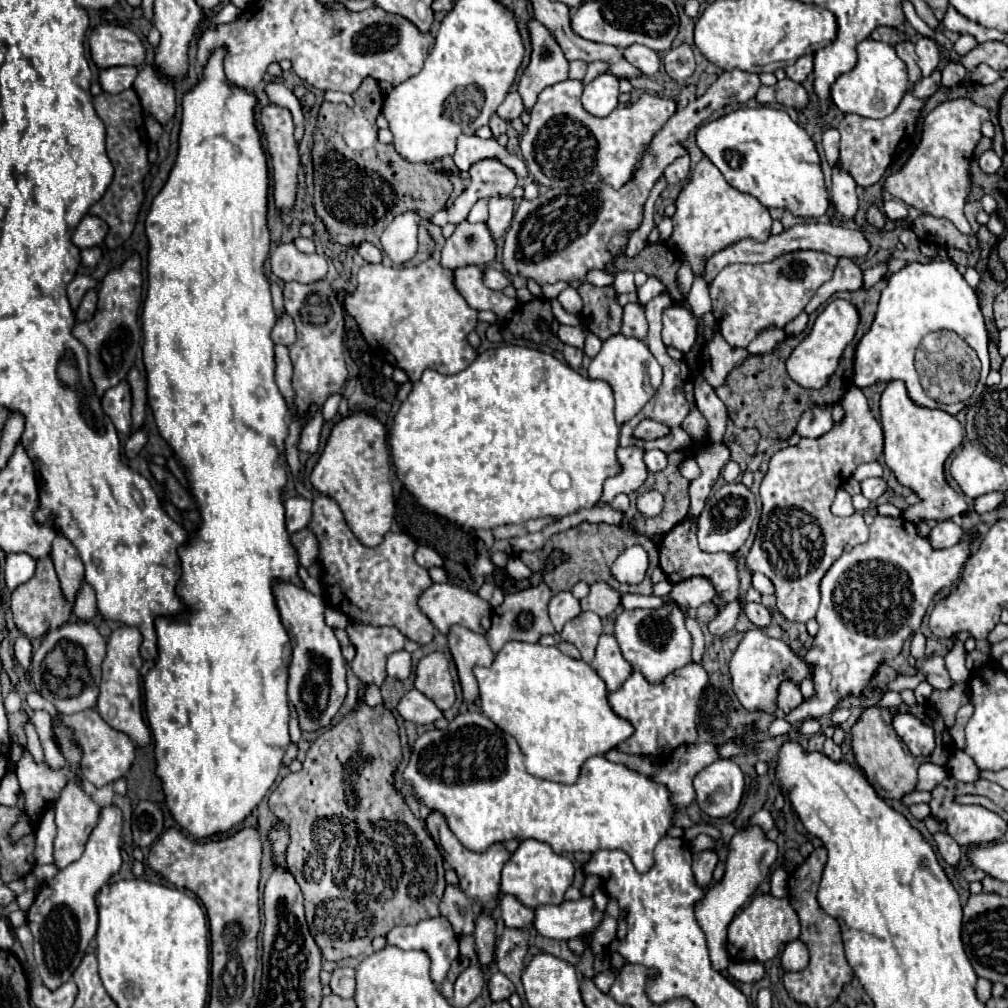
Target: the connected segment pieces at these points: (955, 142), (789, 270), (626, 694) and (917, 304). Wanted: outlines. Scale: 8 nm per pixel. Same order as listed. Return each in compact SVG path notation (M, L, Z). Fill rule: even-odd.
M958 98L940 104L924 118L922 142L912 152L908 162L884 182L884 190L904 200L908 206L918 208L924 214L950 220L960 232L972 234L970 224L964 216L964 204L972 190L970 180L970 162L978 140L982 138L980 126L988 120L990 114L984 106L968 98Z
M798 250L798 252L786 252L786 256L778 256L772 262L766 264L730 264L726 266L710 284L710 298L712 298L712 314L718 320L720 334L724 340L734 348L746 348L762 330L768 328L784 328L794 316L798 316L804 306L810 302L810 298L816 294L816 290L832 278L832 272L836 268L836 258L818 252L818 250Z
M690 662L670 676L666 676L660 684L650 684L642 672L634 670L630 678L616 690L608 694L608 702L612 710L630 720L634 726L634 734L618 746L618 750L626 754L646 754L656 756L660 762L666 762L672 750L680 744L694 744L696 734L696 712L698 698L708 682L708 674L702 664Z
M932 260L926 264L910 262L888 278L888 286L882 290L882 296L880 296L874 324L872 324L870 332L864 334L856 346L854 384L858 388L864 388L864 386L870 386L880 380L890 382L890 380L898 378L898 380L906 382L908 396L916 404L928 406L928 408L944 408L950 414L958 414L966 404L940 406L936 400L928 398L920 386L920 378L914 368L914 352L916 352L920 340L928 332L936 332L942 328L954 330L976 350L981 361L981 370L973 396L980 397L986 388L985 380L990 372L988 352L990 338L982 312L980 312L980 306L978 306L976 290L968 286L964 276L958 272L956 264L950 260ZM976 390L980 392L976 393Z

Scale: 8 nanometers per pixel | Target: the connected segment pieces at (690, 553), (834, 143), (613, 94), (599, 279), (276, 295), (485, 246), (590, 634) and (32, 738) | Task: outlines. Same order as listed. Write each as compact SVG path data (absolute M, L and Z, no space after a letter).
M686 516L670 532L666 532L662 538L662 548L660 548L660 568L664 570L664 574L668 576L668 580L672 584L682 582L682 580L692 578L692 576L708 578L716 590L716 596L718 596L720 608L722 608L738 596L738 588L740 588L738 554L736 552L716 552L716 554L702 552L698 548L696 532L698 532L698 516Z
M826 128L822 134L822 146L826 152L826 158L830 162L830 166L834 166L834 162L838 160L838 144L840 144L840 134L836 128Z
M604 72L584 86L582 104L586 112L604 118L618 106L618 94L618 78L610 72Z
M592 270L592 272L588 272L588 278L586 278L586 280L590 280L594 286L610 286L610 284L614 282L614 278L612 278L610 274L602 272L602 270Z
M272 282L272 284L270 284L270 290L272 290L272 300L274 300L274 310L276 310L276 314L280 316L280 314L284 312L284 298L282 298L282 288L280 288L276 282Z
M460 222L454 234L446 240L442 248L442 266L456 270L460 266L484 266L494 262L496 242L484 222L470 224Z
M582 612L580 616L572 618L564 630L560 632L560 638L566 642L572 642L584 662L592 662L594 658L594 648L598 642L598 636L602 634L602 622L596 612Z
M26 722L24 730L26 730L26 736L28 736L28 744L26 744L26 748L30 750L30 754L34 756L34 760L36 760L36 762L42 762L42 760L44 760L42 742L40 742L40 738L38 738L38 734L36 734L34 724L32 724L32 722Z

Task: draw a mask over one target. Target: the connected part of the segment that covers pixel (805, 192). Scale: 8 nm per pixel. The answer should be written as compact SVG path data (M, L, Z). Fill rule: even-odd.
M768 106L734 110L728 116L722 116L720 120L700 126L696 134L696 142L700 150L710 158L710 162L724 174L724 178L732 188L758 198L766 208L782 208L792 212L798 218L820 218L830 208L830 198L826 192L824 174L820 168L820 156L816 152L814 140L784 110L768 108ZM732 152L738 152L742 158L738 168L730 168L728 164Z

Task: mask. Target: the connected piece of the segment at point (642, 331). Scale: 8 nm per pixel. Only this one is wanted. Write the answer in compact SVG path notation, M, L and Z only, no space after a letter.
M628 302L624 306L624 318L622 318L622 328L620 332L624 336L634 336L644 340L648 332L648 322L644 316L644 306L638 302Z

